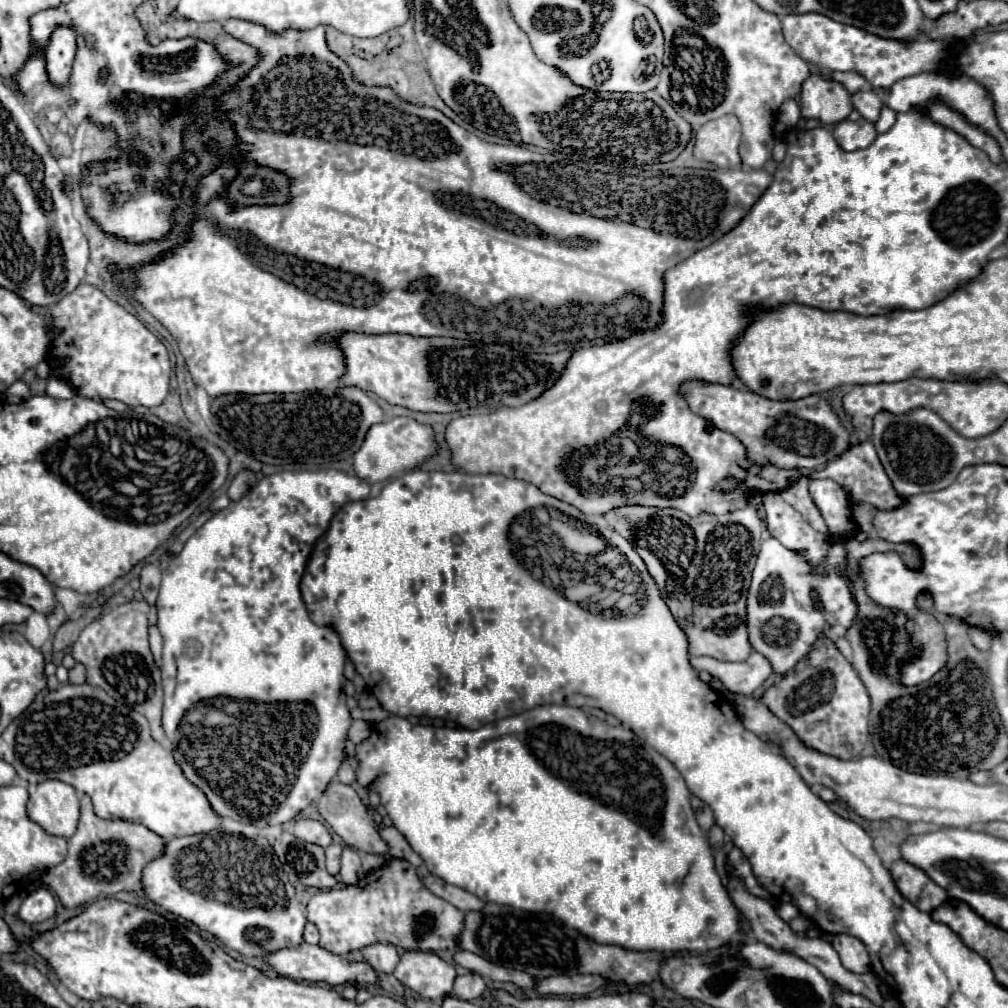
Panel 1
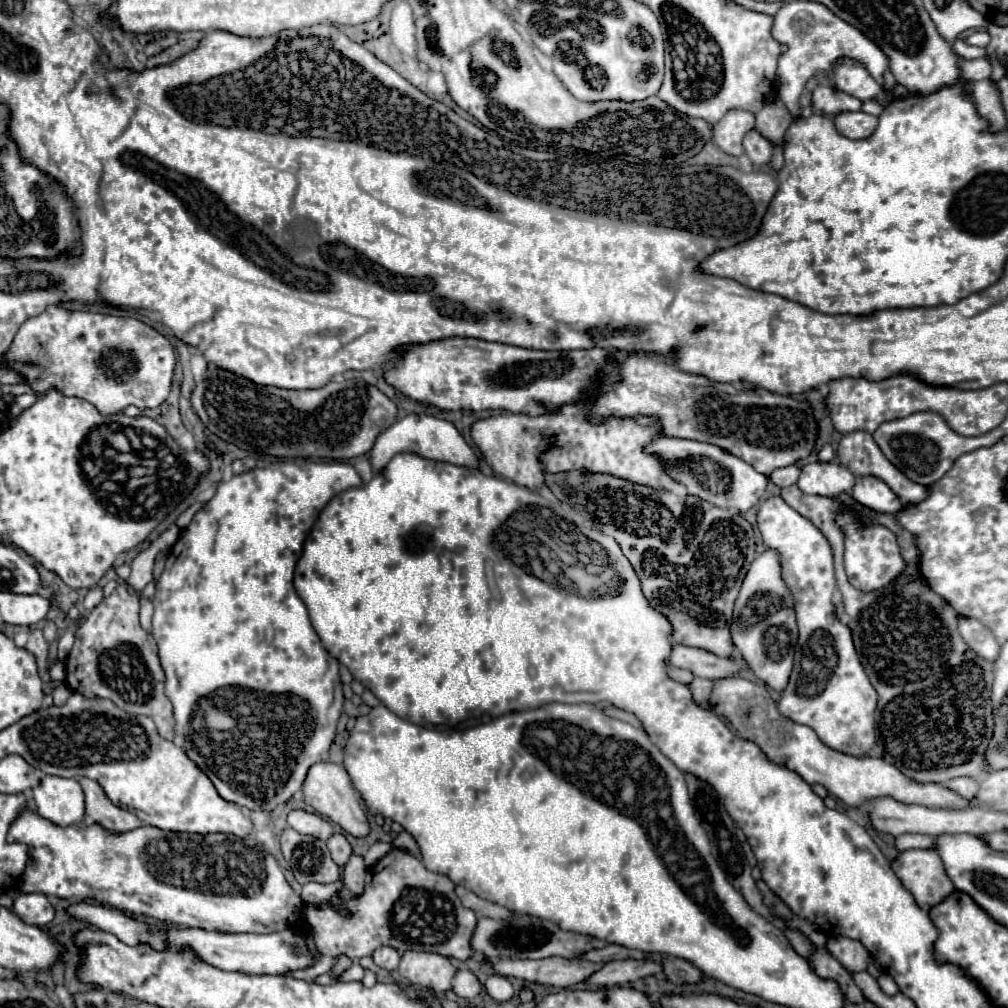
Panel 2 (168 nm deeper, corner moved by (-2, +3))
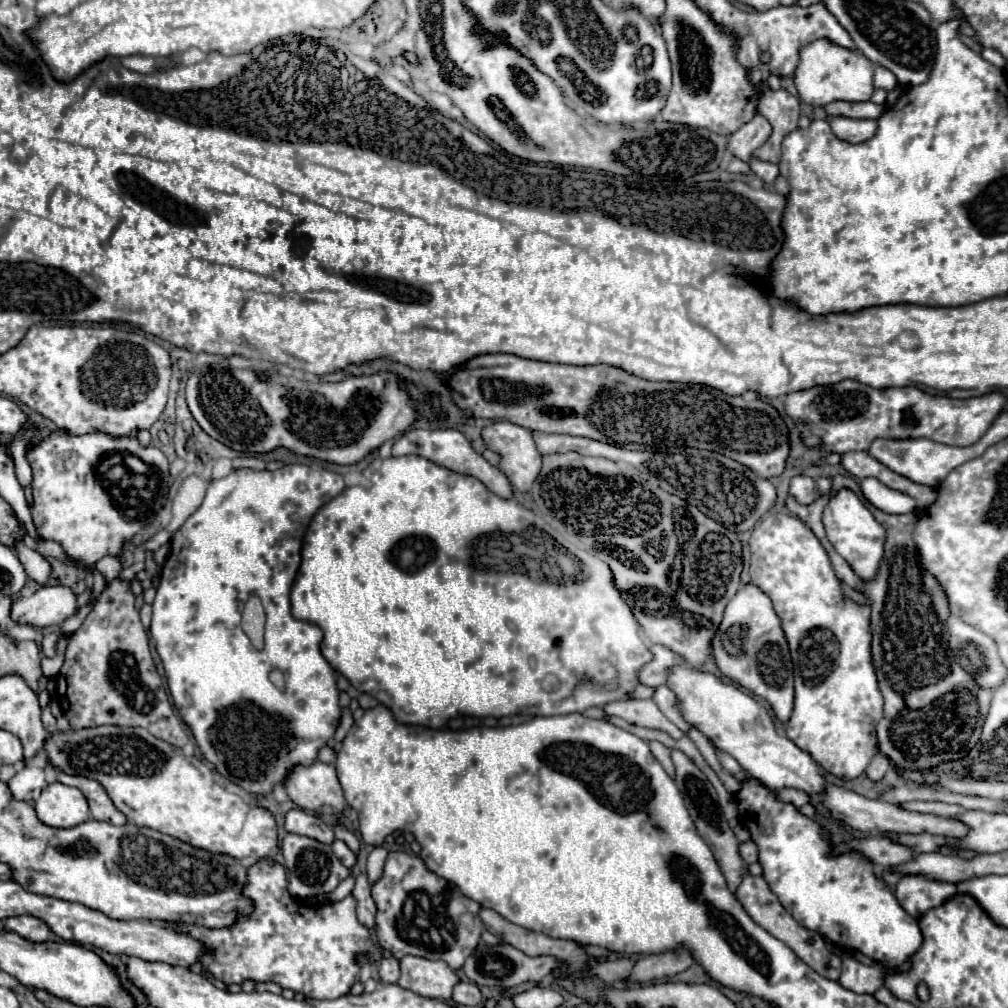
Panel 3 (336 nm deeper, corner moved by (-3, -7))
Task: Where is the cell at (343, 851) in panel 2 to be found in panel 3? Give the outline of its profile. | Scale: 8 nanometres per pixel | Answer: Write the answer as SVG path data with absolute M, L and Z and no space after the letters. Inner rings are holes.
M334 840L334 844L332 844L332 852L338 856L338 860L346 866L346 868L352 868L354 864L356 864L356 854L342 842L342 840Z

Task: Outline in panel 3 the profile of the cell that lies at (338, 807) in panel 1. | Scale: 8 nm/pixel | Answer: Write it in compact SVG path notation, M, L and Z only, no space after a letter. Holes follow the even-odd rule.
M318 760L310 766L300 764L300 768L292 768L292 776L288 776L282 786L292 802L316 814L338 816L346 806L336 778L336 768L332 764Z

